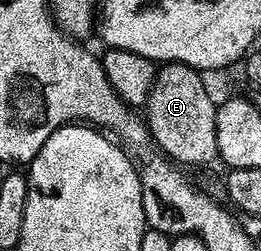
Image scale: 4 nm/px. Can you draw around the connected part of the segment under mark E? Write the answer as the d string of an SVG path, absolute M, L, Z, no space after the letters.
M163 64L155 73L153 90L145 105L151 137L164 156L176 165L207 164L218 157L215 110L217 100L207 93L207 84L196 69L184 64Z

